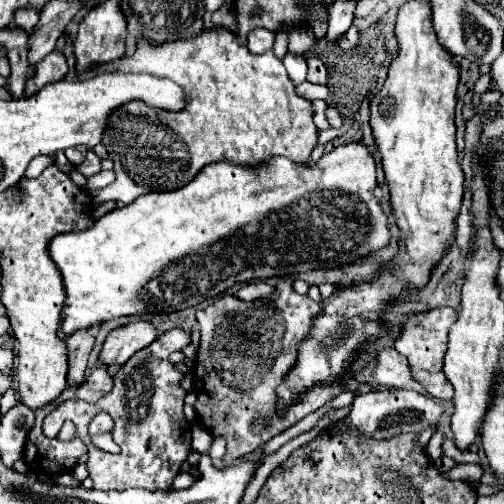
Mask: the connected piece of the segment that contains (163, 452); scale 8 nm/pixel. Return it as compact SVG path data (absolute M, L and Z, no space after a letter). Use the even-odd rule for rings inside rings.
M179 328L157 336L153 344L137 352L133 360L129 360L129 364L123 364L117 370L117 374L113 376L111 392L105 394L95 406L81 404L79 400L69 400L57 406L43 420L43 434L47 438L57 438L65 420L71 420L75 424L77 436L85 438L89 446L87 470L97 490L169 490L173 478L179 474L181 464L191 452L191 438L183 438L189 430L183 414L183 398L187 392L179 386L183 374L173 368L173 364L169 362L169 354L175 350L183 350L189 342L189 334ZM97 410L103 410L113 418L113 440L121 448L119 454L101 452L91 444L87 426Z

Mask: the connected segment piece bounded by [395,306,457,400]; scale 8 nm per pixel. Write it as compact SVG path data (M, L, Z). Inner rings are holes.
M447 306L433 308L429 312L421 312L421 314L411 314L401 338L395 342L395 350L409 358L413 378L417 378L417 382L427 390L427 394L431 398L451 400L451 384L441 370L441 362L443 362L445 348L447 348L447 332L455 320L457 320L455 308L447 308Z

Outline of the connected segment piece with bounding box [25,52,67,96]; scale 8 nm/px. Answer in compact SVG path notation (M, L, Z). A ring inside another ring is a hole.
M51 52L47 54L35 68L35 76L31 80L27 80L25 86L25 96L33 96L37 94L45 84L53 84L57 80L63 80L67 74L67 62L65 56L61 52Z

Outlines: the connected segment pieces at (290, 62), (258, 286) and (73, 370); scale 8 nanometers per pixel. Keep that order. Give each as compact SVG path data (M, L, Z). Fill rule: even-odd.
M285 54L285 58L281 60L289 72L289 78L293 80L293 84L301 84L307 78L307 62L303 56L295 56L295 54Z
M249 282L249 284L245 284L239 292L235 292L235 296L237 296L239 300L253 302L253 300L257 300L257 298L267 296L269 292L273 292L273 286L269 286L269 284L265 284L265 282Z
M77 330L65 340L69 352L69 372L67 372L69 386L85 382L85 368L87 368L87 358L93 348L93 342L95 342L93 330Z

